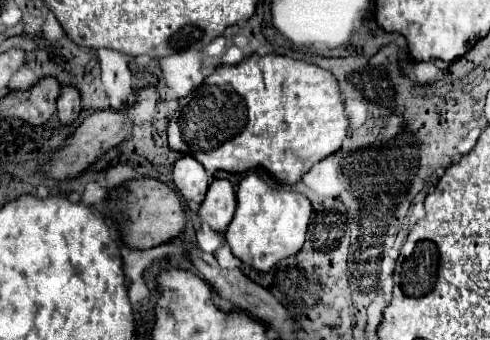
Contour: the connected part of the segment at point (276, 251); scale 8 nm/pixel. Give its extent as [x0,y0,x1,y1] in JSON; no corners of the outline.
[225,173,311,271]

